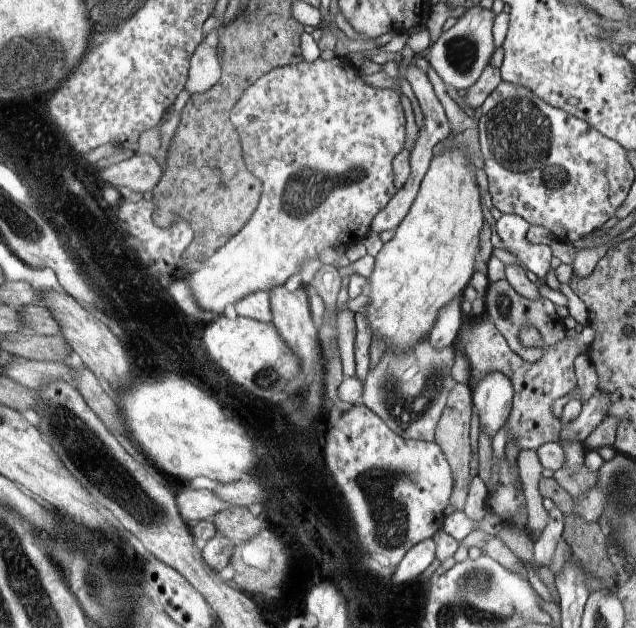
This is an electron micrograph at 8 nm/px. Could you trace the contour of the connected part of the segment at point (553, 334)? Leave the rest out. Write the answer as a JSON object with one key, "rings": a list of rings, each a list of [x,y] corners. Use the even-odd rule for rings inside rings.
{"rings":[[[505,278],[498,282],[492,282],[484,297],[484,314],[499,328],[500,333],[511,345],[511,349],[529,363],[536,364],[544,356],[545,349],[562,342],[566,336],[566,325],[563,319],[556,313],[554,303],[547,298],[532,300],[524,298]],[[522,325],[533,325],[540,331],[544,345],[542,347],[524,347],[518,339],[518,333]]]}

